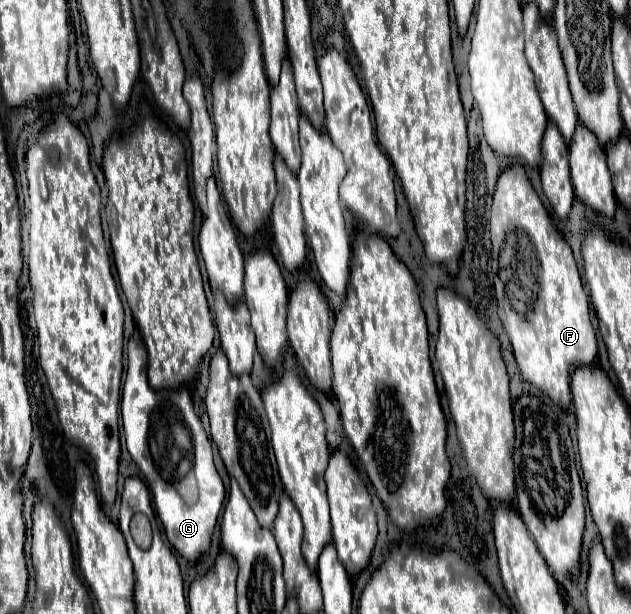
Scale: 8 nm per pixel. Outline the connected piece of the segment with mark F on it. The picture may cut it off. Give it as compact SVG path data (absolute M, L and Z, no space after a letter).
M519 164L511 166L499 176L493 194L489 226L491 226L491 244L495 262L505 242L505 234L511 230L523 230L537 248L541 264L537 308L527 316L515 312L511 308L509 298L505 296L505 290L497 286L499 318L509 334L509 342L513 346L513 356L517 360L521 378L539 388L541 392L545 392L561 408L567 408L571 404L571 390L569 390L571 370L577 364L589 366L595 362L597 338L589 316L589 296L583 290L579 270L573 260L573 252L569 244L563 240L563 236L551 224L549 214L541 204L539 196L535 194L523 166Z

